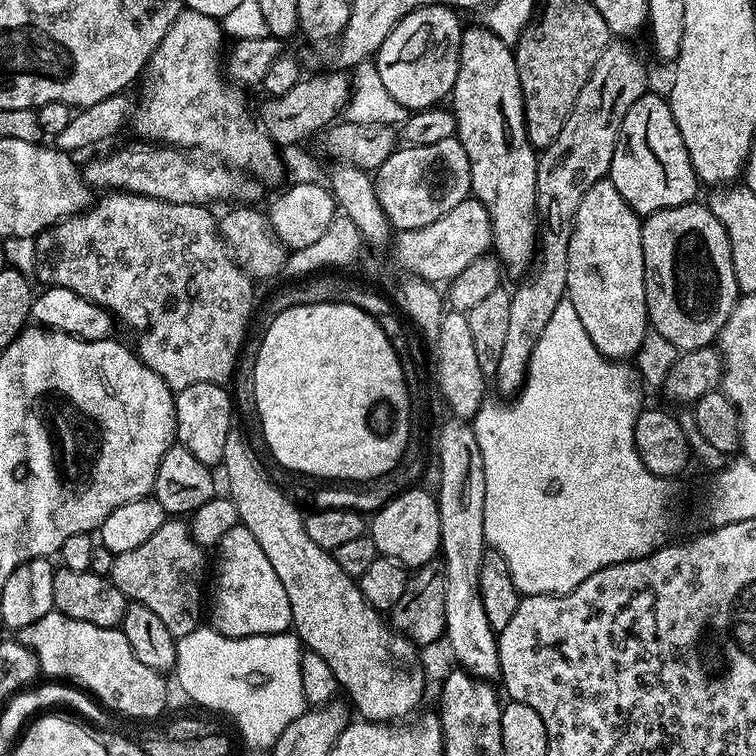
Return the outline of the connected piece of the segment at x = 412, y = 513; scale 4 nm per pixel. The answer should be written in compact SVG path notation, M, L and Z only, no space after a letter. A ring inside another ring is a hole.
M404 490L399 496L393 496L371 517L370 534L380 555L389 560L397 560L405 569L419 570L425 564L433 563L434 557L441 551L439 506L435 495L421 490L408 491Z

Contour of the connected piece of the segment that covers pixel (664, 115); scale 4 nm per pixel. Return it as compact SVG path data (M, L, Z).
M652 90L645 91L638 102L626 110L607 179L641 218L697 199L696 171L690 162L686 142L682 142L682 134L678 134L678 122L674 122L672 108L663 95L655 96Z

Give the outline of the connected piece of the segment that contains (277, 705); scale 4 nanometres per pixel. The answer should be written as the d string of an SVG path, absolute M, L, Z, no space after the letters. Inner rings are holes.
M199 626L177 639L174 677L180 688L196 704L212 712L225 712L236 723L240 736L252 748L269 749L283 730L306 710L302 690L302 643L292 630L269 636L230 638L211 626Z

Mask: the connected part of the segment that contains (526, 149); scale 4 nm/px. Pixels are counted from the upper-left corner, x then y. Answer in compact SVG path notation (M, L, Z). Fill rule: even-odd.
M465 27L461 31L458 78L450 93L450 107L456 116L455 139L462 142L462 150L466 150L470 162L471 195L482 201L490 214L495 255L507 275L509 272L523 277L538 256L538 152L526 134L524 95L518 82L516 53L489 28Z

